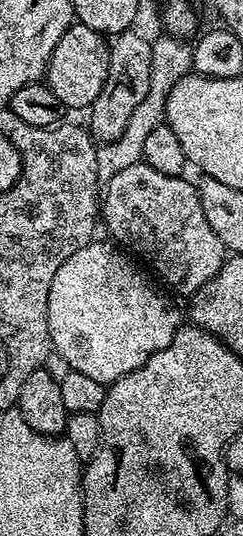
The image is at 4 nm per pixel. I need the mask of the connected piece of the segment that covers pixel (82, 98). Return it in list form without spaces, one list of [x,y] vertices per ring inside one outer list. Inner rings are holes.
[[[76,21],[65,32],[65,36],[57,40],[57,48],[53,48],[53,56],[47,65],[45,81],[53,96],[57,96],[57,100],[61,100],[61,104],[68,111],[86,111],[105,87],[106,78],[109,76],[109,62],[108,39],[102,34],[93,32],[93,28]]]

